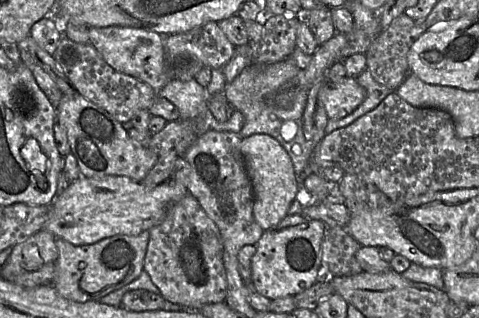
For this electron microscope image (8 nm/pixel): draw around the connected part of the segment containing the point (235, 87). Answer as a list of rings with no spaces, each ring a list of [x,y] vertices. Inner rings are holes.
[[[337,32],[327,42],[318,45],[309,65],[302,70],[299,70],[300,68],[297,68],[290,58],[270,65],[254,63],[246,67],[232,82],[227,83],[224,89],[230,105],[240,111],[245,118],[240,131],[241,136],[246,138],[254,134],[268,134],[275,138],[287,151],[299,187],[303,190],[307,190],[304,182],[311,174],[311,169],[306,166],[310,154],[303,133],[303,113],[308,92],[316,81],[321,80],[324,70],[333,64],[346,43],[346,34]]]

